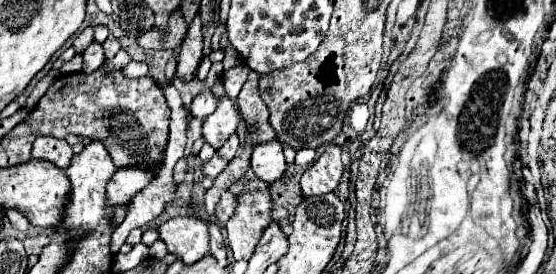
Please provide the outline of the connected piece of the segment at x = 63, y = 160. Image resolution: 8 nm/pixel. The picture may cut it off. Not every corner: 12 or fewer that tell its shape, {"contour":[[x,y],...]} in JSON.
{"contour":[[38,136],[32,158],[68,168],[74,156],[66,140]]}

